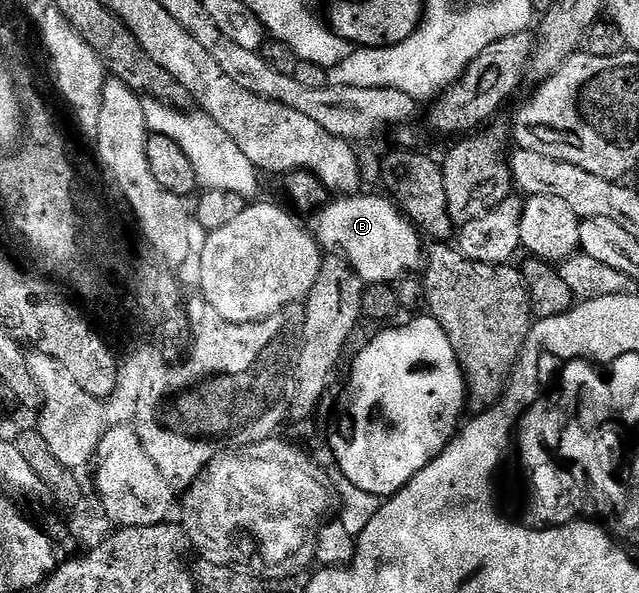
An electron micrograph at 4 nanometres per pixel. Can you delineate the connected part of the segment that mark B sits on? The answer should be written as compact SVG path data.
M347 194L342 198L332 199L318 209L319 221L313 227L314 235L320 245L328 253L344 257L356 276L364 285L391 284L410 272L418 273L425 264L425 244L421 233L402 211L390 199L382 200L379 196L363 196L364 194Z

